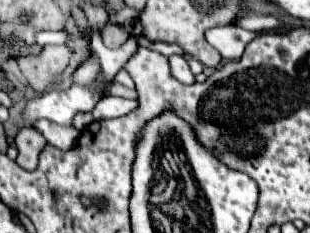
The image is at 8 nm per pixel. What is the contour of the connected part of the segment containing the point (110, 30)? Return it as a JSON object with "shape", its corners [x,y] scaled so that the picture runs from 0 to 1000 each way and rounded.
{"shape":[[[345,107],[332,124],[332,185],[345,202],[390,202],[416,167],[416,142],[397,116],[377,107]]]}

